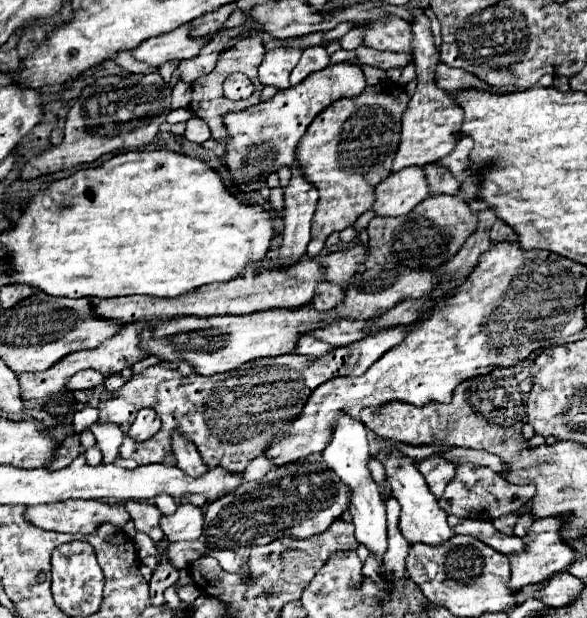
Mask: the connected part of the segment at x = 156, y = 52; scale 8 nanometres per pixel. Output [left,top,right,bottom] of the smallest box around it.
[130,26,208,66]

